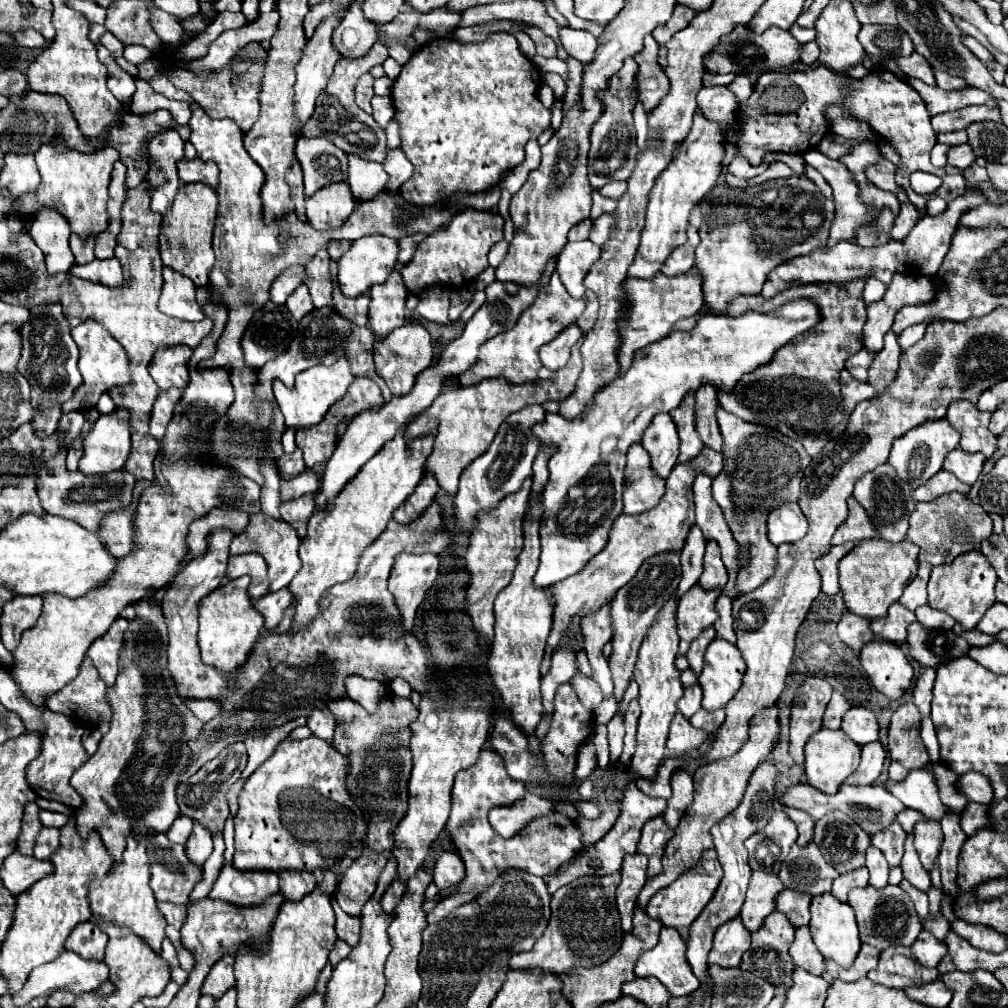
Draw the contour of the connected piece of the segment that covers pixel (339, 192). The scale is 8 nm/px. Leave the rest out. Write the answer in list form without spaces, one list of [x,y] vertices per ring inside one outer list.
[[[331,183],[307,197],[307,221],[317,231],[341,227],[353,213],[355,197],[347,183]]]

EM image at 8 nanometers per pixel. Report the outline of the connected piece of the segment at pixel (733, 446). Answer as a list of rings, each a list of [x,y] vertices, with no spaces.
[[[717,409],[717,421],[723,435],[723,471],[713,479],[713,499],[721,507],[733,537],[741,547],[749,547],[751,563],[737,575],[737,587],[741,593],[749,593],[763,585],[775,571],[777,547],[767,539],[767,517],[769,511],[781,503],[797,503],[799,481],[811,457],[805,453],[803,445],[791,437],[777,433],[775,429],[747,423],[729,415],[725,409]]]

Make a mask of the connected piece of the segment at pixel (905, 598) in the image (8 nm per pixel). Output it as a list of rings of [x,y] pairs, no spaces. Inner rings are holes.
[[[921,561],[919,563],[919,575],[905,587],[903,595],[901,595],[901,603],[909,609],[915,611],[917,607],[927,603],[927,581],[929,581],[929,573],[931,573],[931,565]]]

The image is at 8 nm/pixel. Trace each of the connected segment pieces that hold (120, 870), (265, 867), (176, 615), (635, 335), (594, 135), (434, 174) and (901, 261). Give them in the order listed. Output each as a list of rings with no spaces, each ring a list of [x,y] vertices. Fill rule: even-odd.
[[[127,839],[127,847],[123,851],[121,863],[107,873],[103,881],[95,881],[89,889],[89,907],[91,913],[101,917],[103,921],[115,923],[117,927],[129,927],[137,937],[141,937],[151,951],[159,953],[161,941],[165,937],[165,917],[155,907],[155,895],[149,887],[149,857],[145,853],[147,839]]]
[[[315,735],[301,739],[301,741],[293,741],[293,739],[285,739],[279,743],[277,751],[263,763],[257,767],[257,771],[245,781],[245,787],[239,795],[239,811],[235,815],[235,855],[233,855],[233,867],[239,871],[315,871],[321,869],[321,859],[325,859],[325,855],[321,855],[321,851],[317,851],[317,847],[313,847],[313,843],[325,843],[325,839],[337,839],[337,823],[345,821],[345,811],[341,811],[341,807],[337,807],[337,803],[345,803],[345,807],[355,807],[353,799],[349,797],[347,789],[345,789],[345,781],[349,775],[349,761],[327,741],[317,739]]]
[[[217,527],[211,533],[207,533],[207,551],[203,555],[197,555],[187,567],[179,571],[179,575],[171,581],[171,585],[165,589],[163,595],[163,615],[169,629],[169,671],[173,679],[177,681],[179,695],[193,697],[193,699],[225,699],[227,697],[227,679],[221,671],[215,667],[209,667],[199,657],[199,645],[197,645],[197,615],[199,615],[199,603],[205,595],[209,595],[213,589],[217,589],[227,575],[227,563],[229,563],[229,543],[235,537],[231,529]]]
[[[691,269],[685,275],[677,275],[673,279],[665,279],[663,273],[657,273],[655,279],[625,279],[623,283],[625,293],[625,317],[619,319],[619,337],[621,345],[617,347],[617,361],[619,361],[619,375],[623,375],[631,367],[633,353],[653,341],[663,339],[669,335],[679,319],[691,317],[701,311],[703,307],[703,293],[701,281],[697,279],[697,271]]]
[[[625,59],[621,71],[613,75],[613,79],[609,79],[609,89],[599,91],[599,99],[603,101],[603,113],[591,129],[591,149],[589,149],[589,183],[593,189],[599,189],[611,183],[613,179],[629,179],[637,163],[635,127],[633,127],[633,117],[631,117],[631,111],[635,105],[631,83],[633,83],[635,73],[637,73],[637,63],[633,59]]]
[[[491,33],[487,37],[487,41],[483,43],[459,43],[455,39],[447,39],[447,37],[439,37],[433,39],[427,45],[423,45],[421,49],[417,49],[413,53],[413,57],[403,65],[401,75],[395,79],[393,89],[391,89],[391,99],[395,103],[395,117],[401,125],[401,149],[407,155],[407,159],[413,163],[415,171],[411,175],[411,179],[401,185],[401,195],[415,205],[439,205],[443,201],[447,201],[451,195],[455,195],[457,191],[467,191],[467,193],[479,193],[485,191],[489,187],[495,187],[501,183],[501,177],[507,175],[511,169],[515,169],[517,165],[521,165],[525,161],[525,145],[531,139],[537,139],[549,125],[551,125],[551,111],[547,107],[543,107],[543,103],[537,99],[537,89],[541,83],[541,73],[539,69],[521,53],[517,39],[511,33]]]
[[[967,189],[963,197],[953,199],[947,209],[941,215],[935,217],[923,217],[911,233],[903,241],[889,241],[889,245],[883,247],[861,247],[861,245],[851,245],[851,243],[839,243],[837,247],[823,247],[819,251],[811,251],[805,257],[795,257],[789,259],[789,263],[779,265],[775,271],[769,273],[765,285],[763,285],[763,297],[775,297],[779,291],[785,291],[795,285],[807,285],[807,283],[847,283],[847,279],[859,279],[859,277],[877,277],[885,285],[889,285],[891,275],[901,271],[901,273],[913,273],[913,275],[927,275],[933,277],[949,249],[951,235],[957,229],[959,215],[965,213],[971,207],[977,207],[985,203],[983,195],[977,195],[977,191]]]

